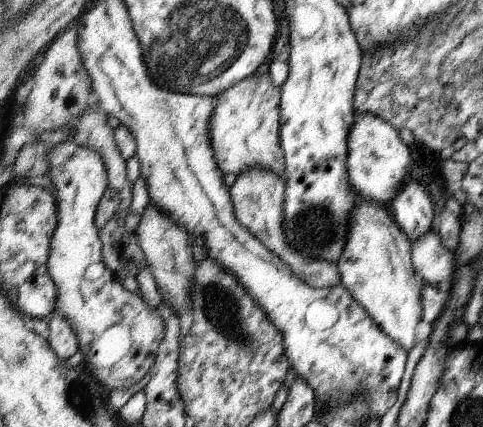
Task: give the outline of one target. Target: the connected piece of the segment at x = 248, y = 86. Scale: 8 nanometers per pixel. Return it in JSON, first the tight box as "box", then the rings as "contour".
{"box":[210,74,286,185],"contour":[[[253,74],[235,84],[232,88],[217,95],[218,107],[214,109],[213,120],[210,125],[210,138],[213,143],[214,157],[217,159],[219,169],[224,175],[233,173],[238,176],[253,168],[270,170],[279,174],[281,181],[286,185],[286,160],[281,144],[281,97],[279,86],[273,85],[270,74]]]}

